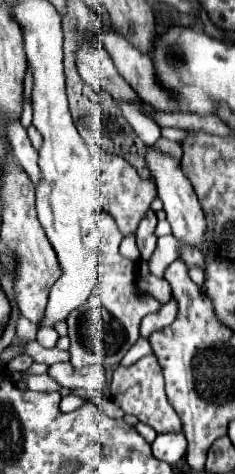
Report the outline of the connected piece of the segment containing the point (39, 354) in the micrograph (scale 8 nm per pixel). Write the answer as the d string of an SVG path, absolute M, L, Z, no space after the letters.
M32 341L30 347L26 347L26 353L28 353L34 361L46 363L46 365L52 365L52 363L58 363L58 361L68 361L68 359L70 359L68 351L60 351L60 349L56 349L56 347L44 349L44 347L40 347L36 341Z

